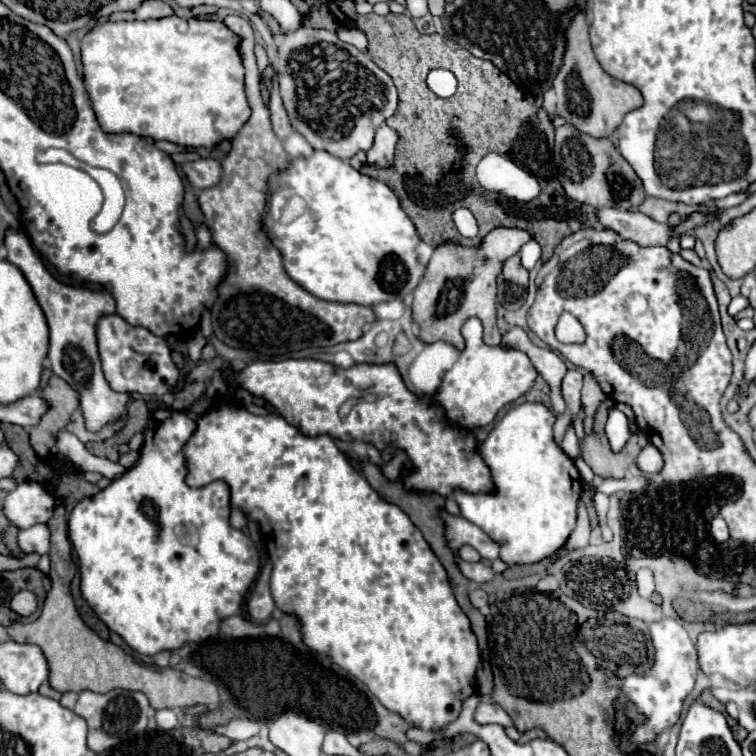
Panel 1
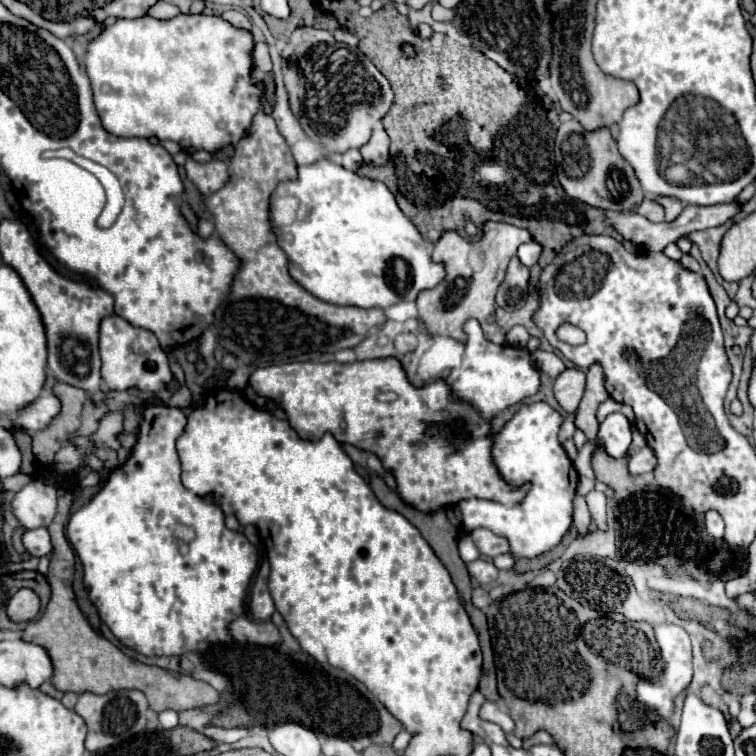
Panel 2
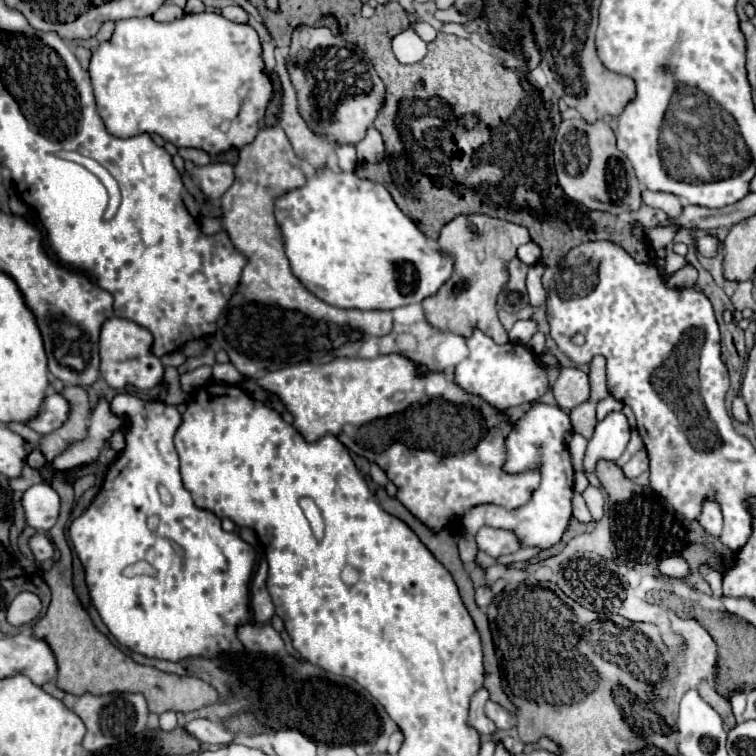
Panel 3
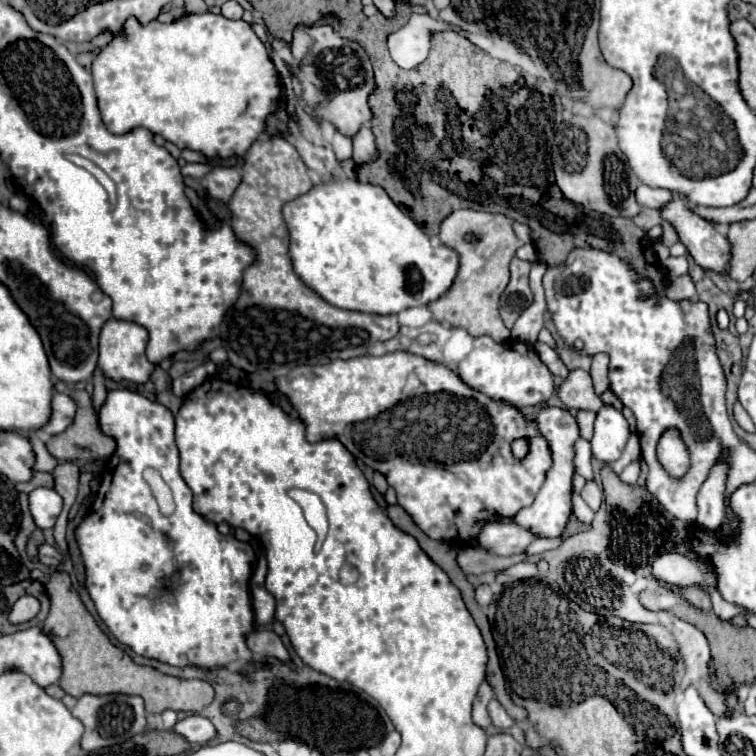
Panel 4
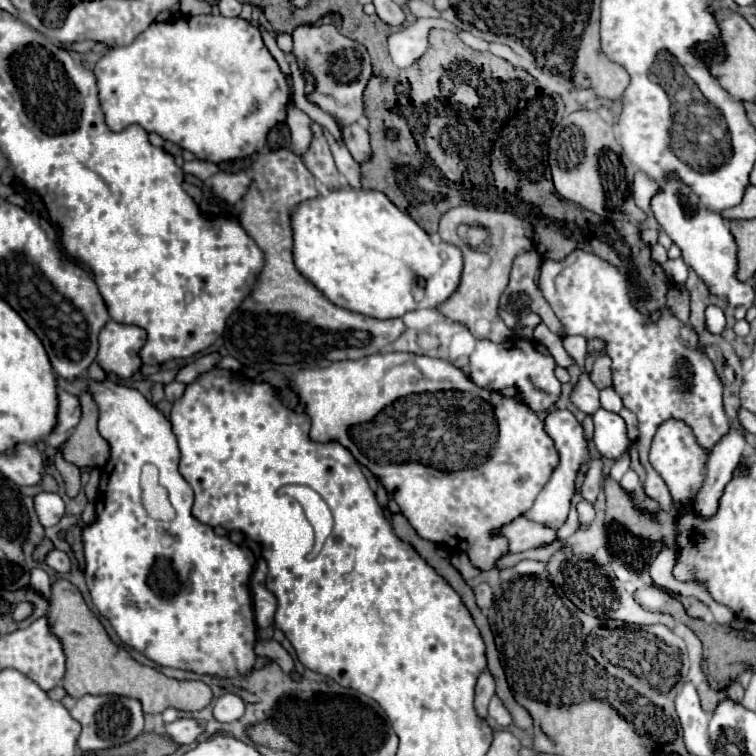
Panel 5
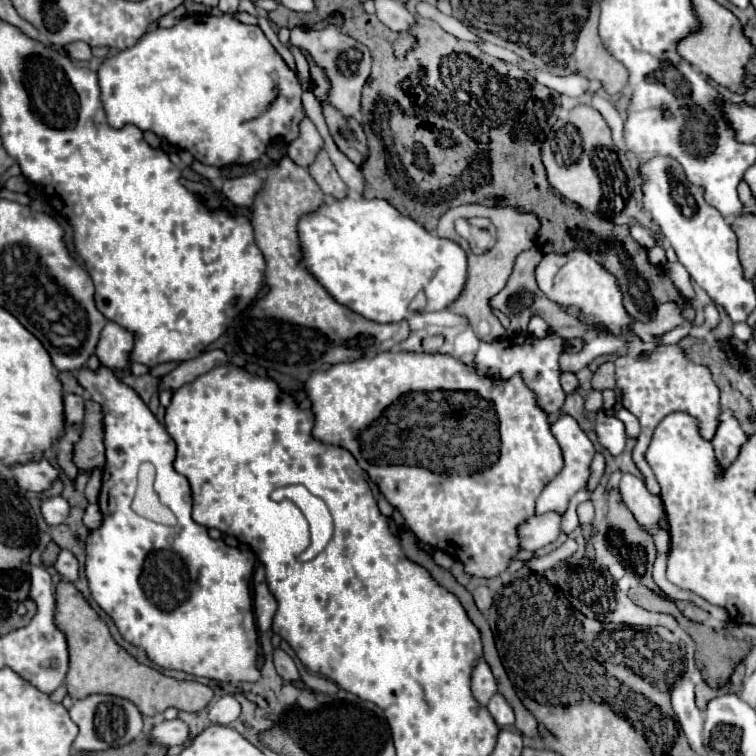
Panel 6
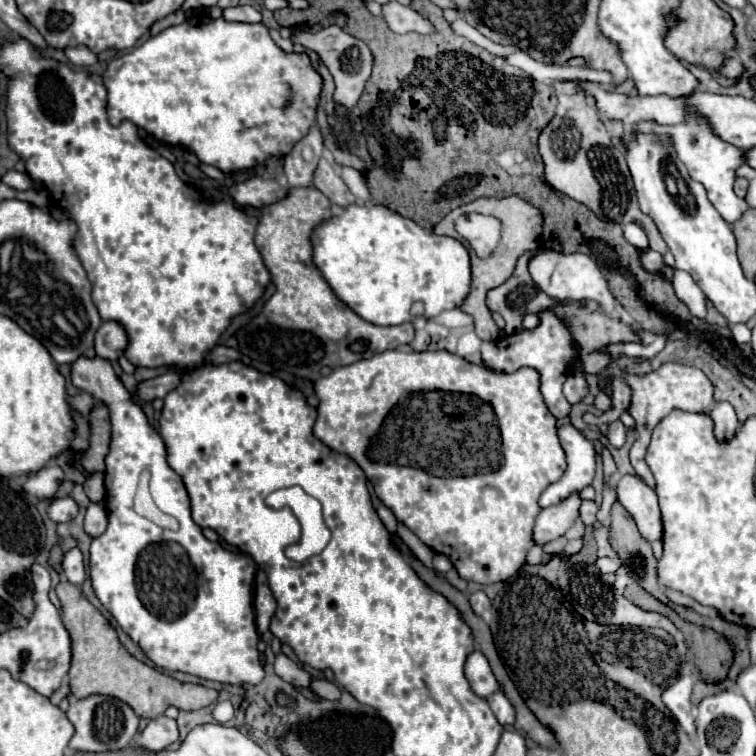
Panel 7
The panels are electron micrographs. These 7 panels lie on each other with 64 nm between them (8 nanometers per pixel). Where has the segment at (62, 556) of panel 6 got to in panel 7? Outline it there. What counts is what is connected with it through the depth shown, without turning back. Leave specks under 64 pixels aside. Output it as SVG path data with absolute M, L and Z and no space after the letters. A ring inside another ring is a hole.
M72 548L64 554L64 560L62 560L62 570L64 570L64 576L80 586L86 578L86 572L84 572L84 560L82 560L82 552L78 548Z

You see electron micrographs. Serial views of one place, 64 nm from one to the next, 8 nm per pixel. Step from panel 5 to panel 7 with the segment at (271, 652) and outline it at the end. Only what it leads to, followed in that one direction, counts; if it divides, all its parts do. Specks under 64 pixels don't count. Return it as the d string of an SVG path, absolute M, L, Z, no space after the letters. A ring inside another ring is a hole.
M278 654L278 656L276 656L274 670L276 670L276 674L278 674L282 680L286 680L288 684L292 684L292 686L296 686L296 688L308 688L308 686L310 686L312 676L310 676L306 670L302 670L300 666L296 666L286 654Z

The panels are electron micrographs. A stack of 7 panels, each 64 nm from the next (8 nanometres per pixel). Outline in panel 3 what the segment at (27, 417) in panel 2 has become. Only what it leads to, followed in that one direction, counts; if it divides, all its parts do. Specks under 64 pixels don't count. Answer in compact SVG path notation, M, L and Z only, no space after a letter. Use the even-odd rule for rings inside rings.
M48 388L46 398L42 402L42 410L34 418L28 420L28 426L32 430L36 430L38 434L48 434L66 422L68 410L70 410L70 406L64 400L64 396L58 394L56 390Z

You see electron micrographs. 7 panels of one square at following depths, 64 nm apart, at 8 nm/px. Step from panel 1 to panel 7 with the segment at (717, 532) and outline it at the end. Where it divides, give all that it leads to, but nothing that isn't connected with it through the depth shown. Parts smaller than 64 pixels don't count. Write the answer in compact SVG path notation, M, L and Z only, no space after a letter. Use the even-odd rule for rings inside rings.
M716 402L712 406L710 418L714 420L714 436L718 440L730 440L736 434L736 428L740 426L738 416L728 402Z

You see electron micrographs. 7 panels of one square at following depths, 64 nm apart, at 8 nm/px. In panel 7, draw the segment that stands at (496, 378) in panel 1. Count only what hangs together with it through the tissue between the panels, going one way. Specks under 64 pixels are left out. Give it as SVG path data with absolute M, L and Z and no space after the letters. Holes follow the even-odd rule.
M540 312L538 316L542 316L542 324L536 330L520 330L518 334L504 336L498 340L496 346L488 346L488 342L482 342L482 362L492 372L510 374L524 366L538 370L540 372L540 392L544 396L548 410L556 418L566 418L570 410L566 410L568 400L562 394L562 382L566 380L566 374L570 374L570 360L578 358L578 348L560 318L556 318L552 312Z

